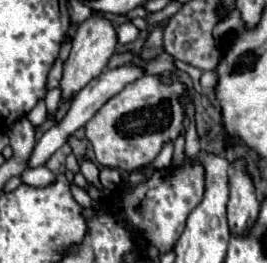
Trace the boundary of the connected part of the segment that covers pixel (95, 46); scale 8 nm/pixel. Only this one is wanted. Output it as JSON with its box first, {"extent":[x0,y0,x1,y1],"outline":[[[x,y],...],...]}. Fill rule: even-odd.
{"extent":[59,17,117,99],"outline":[[[91,17],[83,21],[77,29],[77,35],[73,37],[73,49],[63,67],[63,77],[59,83],[61,99],[73,99],[89,81],[99,77],[107,69],[107,63],[111,55],[115,53],[115,49],[117,49],[117,35],[115,35],[115,27],[111,21],[103,17]]]}

